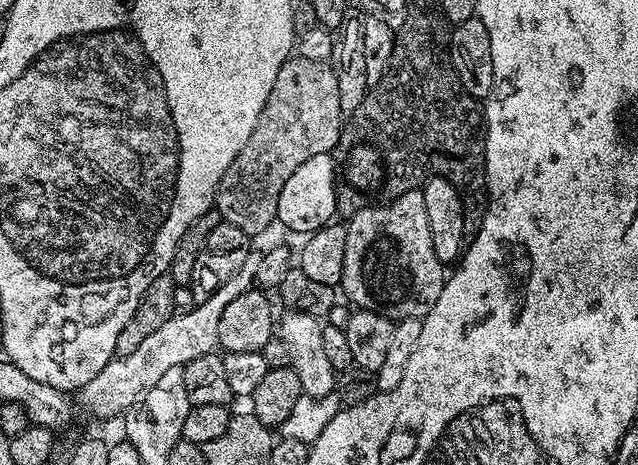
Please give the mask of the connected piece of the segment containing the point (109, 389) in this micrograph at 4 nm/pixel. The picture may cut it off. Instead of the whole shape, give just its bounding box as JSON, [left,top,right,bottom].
[79,253,260,417]

